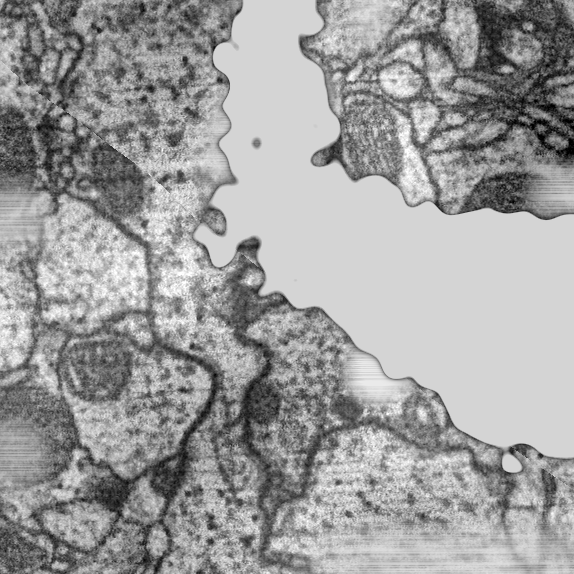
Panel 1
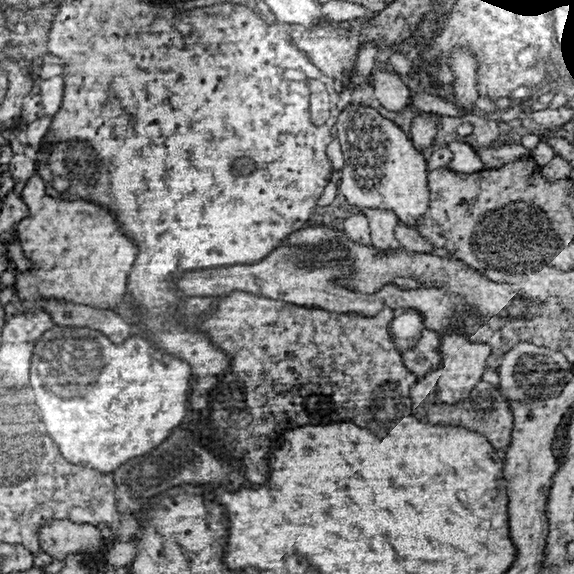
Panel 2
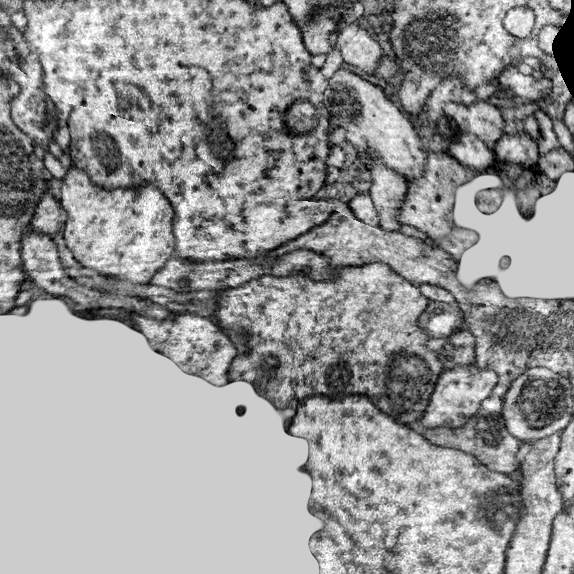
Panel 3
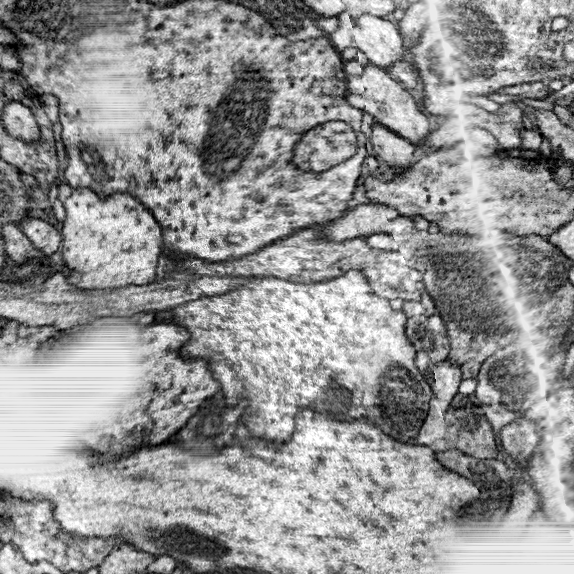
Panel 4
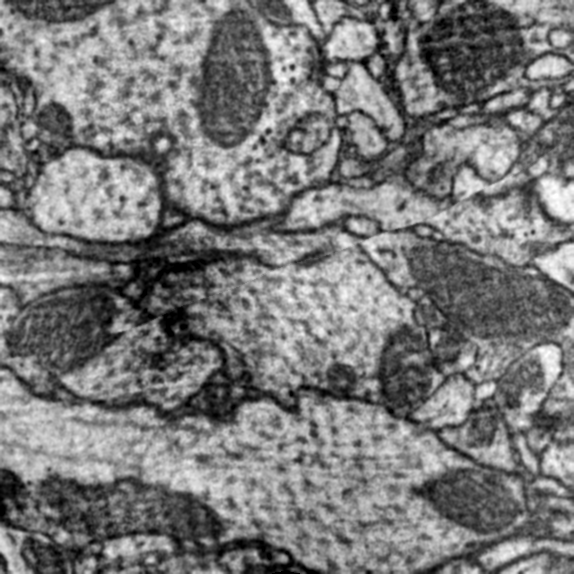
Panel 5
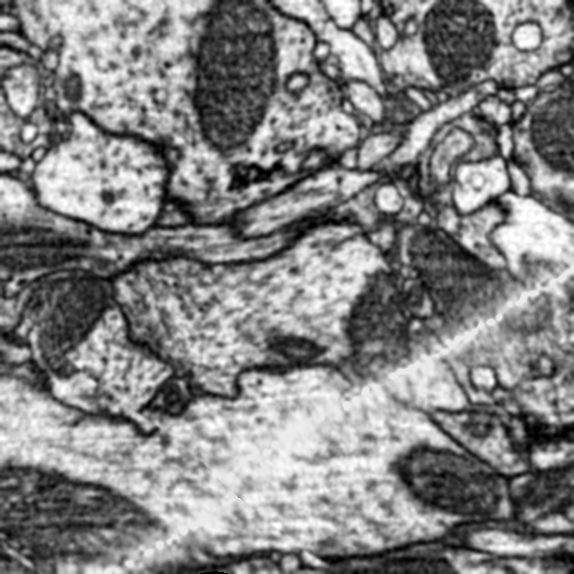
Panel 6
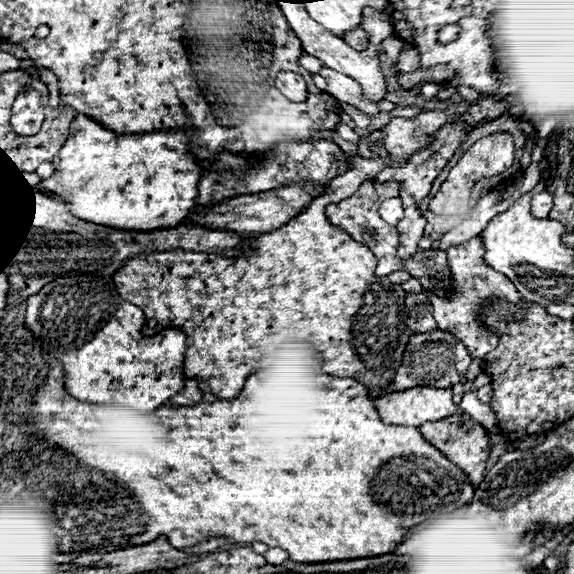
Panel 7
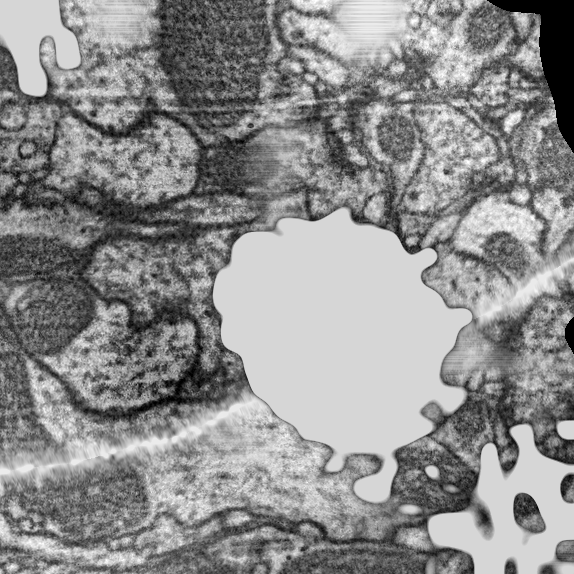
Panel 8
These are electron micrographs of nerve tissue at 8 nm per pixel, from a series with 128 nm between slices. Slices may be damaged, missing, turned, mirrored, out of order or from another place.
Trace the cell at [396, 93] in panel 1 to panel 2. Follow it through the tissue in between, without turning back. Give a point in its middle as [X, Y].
[389, 89]

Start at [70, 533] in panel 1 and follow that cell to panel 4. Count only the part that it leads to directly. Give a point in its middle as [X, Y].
[121, 561]

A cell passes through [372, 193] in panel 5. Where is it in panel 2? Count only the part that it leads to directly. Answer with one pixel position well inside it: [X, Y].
[542, 237]

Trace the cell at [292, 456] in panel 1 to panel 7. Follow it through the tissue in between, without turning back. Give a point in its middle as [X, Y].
[298, 298]

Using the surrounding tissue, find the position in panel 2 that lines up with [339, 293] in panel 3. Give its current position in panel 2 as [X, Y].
[306, 310]

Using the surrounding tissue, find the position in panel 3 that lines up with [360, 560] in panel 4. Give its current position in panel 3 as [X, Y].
[335, 544]

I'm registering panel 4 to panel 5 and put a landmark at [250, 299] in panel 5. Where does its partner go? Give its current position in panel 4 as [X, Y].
[236, 314]

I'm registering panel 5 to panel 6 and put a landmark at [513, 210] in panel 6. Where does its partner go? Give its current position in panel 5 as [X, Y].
[530, 218]

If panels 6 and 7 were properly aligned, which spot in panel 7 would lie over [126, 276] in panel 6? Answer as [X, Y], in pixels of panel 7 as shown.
[145, 279]

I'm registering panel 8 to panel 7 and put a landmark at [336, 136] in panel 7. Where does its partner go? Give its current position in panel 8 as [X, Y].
[325, 133]

